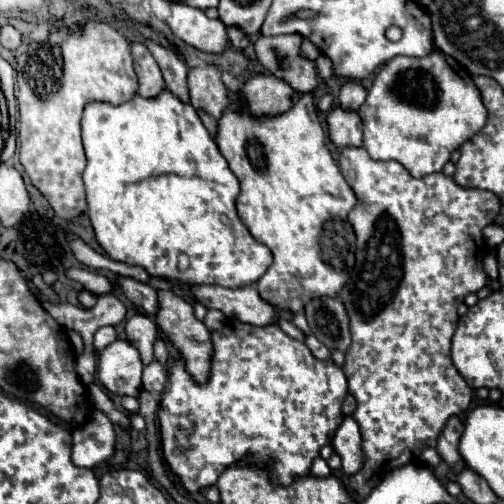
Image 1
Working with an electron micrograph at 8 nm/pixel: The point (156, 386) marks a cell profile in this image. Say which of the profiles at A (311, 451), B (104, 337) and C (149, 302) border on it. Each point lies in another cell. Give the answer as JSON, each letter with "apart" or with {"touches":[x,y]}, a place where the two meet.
{"A":{"touches":[166,383]},"B":"apart","C":"apart"}

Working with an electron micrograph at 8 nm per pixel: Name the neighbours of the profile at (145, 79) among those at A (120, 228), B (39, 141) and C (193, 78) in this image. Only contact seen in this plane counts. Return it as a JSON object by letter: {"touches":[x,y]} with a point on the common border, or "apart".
{"A":{"touches":[150,97]},"B":{"touches":[133,67]},"C":"apart"}

